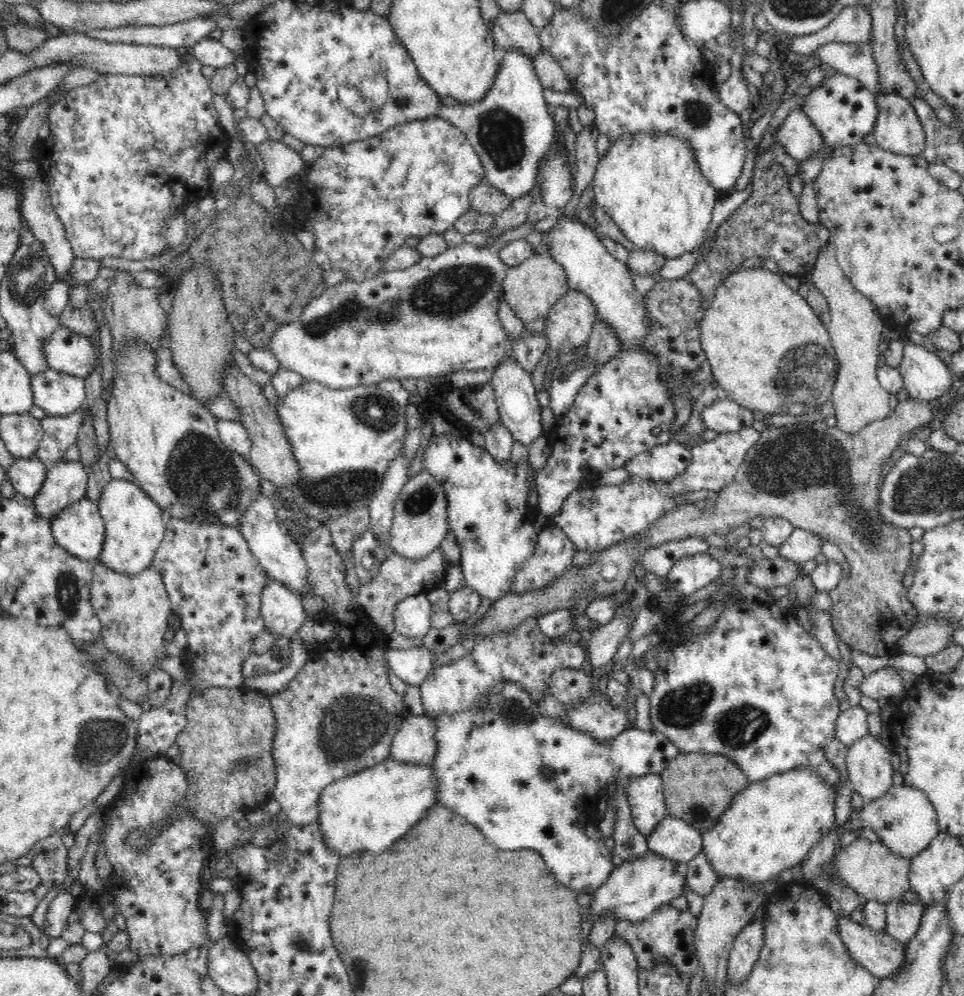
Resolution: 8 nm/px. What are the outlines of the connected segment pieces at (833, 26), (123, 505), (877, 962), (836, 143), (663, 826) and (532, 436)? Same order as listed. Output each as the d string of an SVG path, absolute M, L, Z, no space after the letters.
M858 4L842 10L829 26L819 32L802 37L794 36L785 43L794 53L810 55L829 43L857 43L871 46L872 40L871 10L868 11Z
M110 480L99 501L99 510L104 519L104 548L97 560L120 574L140 574L151 566L162 540L167 518L160 506L148 498L138 484L128 480Z
M842 913L838 916L838 929L852 959L878 980L896 977L905 966L906 945L886 931L875 931Z
M836 73L831 78L825 78L821 86L805 91L803 104L800 108L806 116L810 118L812 124L820 131L822 141L824 141L824 149L832 150L844 146L854 146L855 144L864 142L864 137L874 133L876 120L878 118L877 97L874 93L864 87L857 79Z
M668 814L646 840L649 850L674 862L687 864L703 852L702 831Z
M512 357L504 359L495 368L492 377L494 396L498 405L501 423L512 433L513 439L523 444L528 449L530 444L543 435L541 406L536 399L536 389L532 383L531 373L524 370Z

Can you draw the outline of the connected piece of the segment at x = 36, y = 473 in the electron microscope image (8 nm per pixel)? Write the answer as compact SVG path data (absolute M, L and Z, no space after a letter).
M37 458L15 459L6 473L17 494L34 499L42 489L48 467Z

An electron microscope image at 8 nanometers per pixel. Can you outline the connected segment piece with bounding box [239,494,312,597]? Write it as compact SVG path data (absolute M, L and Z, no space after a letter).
M260 494L259 498L252 502L245 511L239 529L242 531L252 555L259 560L260 566L264 567L269 578L287 586L301 597L308 597L308 594L312 592L312 585L308 581L308 565L295 536L282 530L280 520L276 516L276 508L273 500Z

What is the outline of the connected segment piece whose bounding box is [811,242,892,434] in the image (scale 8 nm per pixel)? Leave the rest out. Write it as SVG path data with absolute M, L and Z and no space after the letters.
M828 242L820 249L811 274L813 284L825 296L831 310L830 322L826 327L839 362L837 379L831 394L837 427L846 434L856 434L870 422L888 418L892 412L890 393L882 388L876 374L882 358L878 344L885 324L874 303L856 290L840 268L832 243Z

